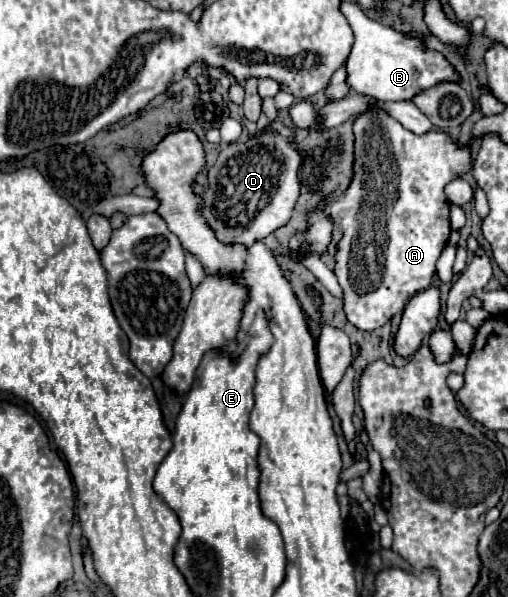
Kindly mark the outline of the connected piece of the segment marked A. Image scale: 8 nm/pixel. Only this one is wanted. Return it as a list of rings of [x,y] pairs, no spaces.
[[[370,108],[370,110],[366,110],[354,118],[354,176],[352,176],[352,182],[346,188],[346,192],[330,204],[330,218],[342,228],[342,238],[336,246],[336,256],[334,256],[334,260],[336,260],[334,274],[338,278],[338,284],[344,290],[344,312],[346,312],[346,318],[352,326],[356,326],[358,330],[376,330],[376,328],[384,326],[396,312],[402,312],[404,304],[416,292],[422,292],[422,290],[432,286],[434,276],[436,276],[436,260],[442,254],[444,246],[448,244],[448,238],[452,232],[452,228],[450,228],[450,202],[444,194],[444,188],[448,182],[456,180],[458,176],[462,178],[466,172],[470,172],[470,168],[472,168],[472,146],[470,144],[466,144],[466,146],[458,144],[446,130],[432,130],[432,132],[426,132],[422,136],[412,134],[382,108]]]

